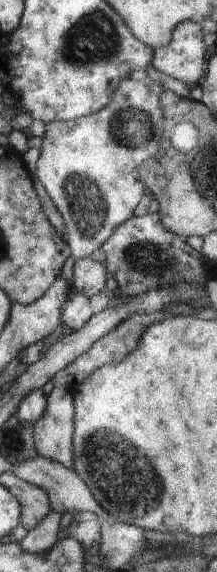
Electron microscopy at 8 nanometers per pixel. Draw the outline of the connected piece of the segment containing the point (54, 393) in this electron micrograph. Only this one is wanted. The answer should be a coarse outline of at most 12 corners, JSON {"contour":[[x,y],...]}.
{"contour":[[50,386],[38,454],[73,469],[74,394]]}

